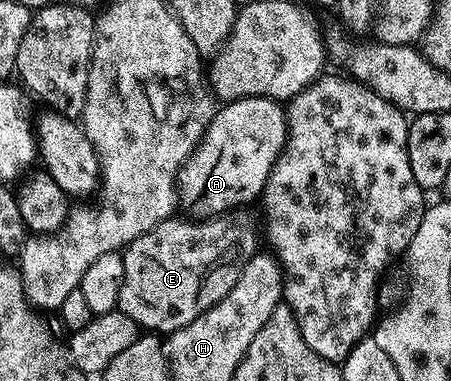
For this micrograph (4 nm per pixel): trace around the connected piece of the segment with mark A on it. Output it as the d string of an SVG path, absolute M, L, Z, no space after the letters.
M272 97L227 101L215 112L198 146L178 172L176 197L194 219L229 214L249 201L257 202L268 175L286 145L286 111Z

